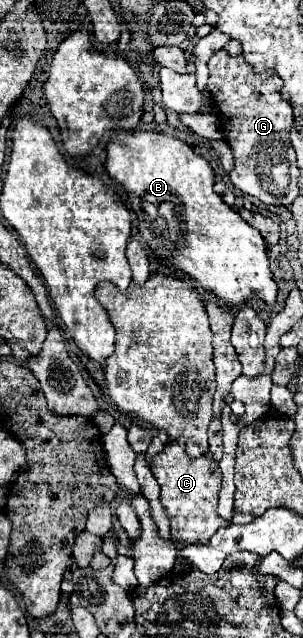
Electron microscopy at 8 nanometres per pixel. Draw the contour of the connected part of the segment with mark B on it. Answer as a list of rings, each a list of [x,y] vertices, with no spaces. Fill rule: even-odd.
[[[118,131],[108,143],[106,151],[106,169],[110,177],[128,191],[132,211],[138,215],[138,229],[142,239],[158,257],[162,257],[168,267],[184,271],[206,291],[218,295],[226,305],[240,305],[250,295],[256,295],[270,305],[276,301],[278,289],[268,267],[266,243],[260,231],[250,227],[236,211],[232,211],[222,201],[218,193],[212,191],[214,171],[204,157],[196,155],[184,141],[154,131]]]

